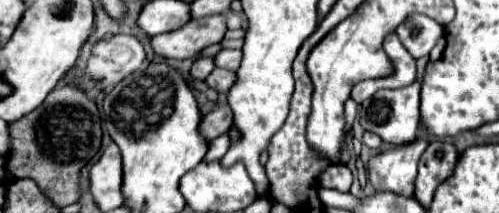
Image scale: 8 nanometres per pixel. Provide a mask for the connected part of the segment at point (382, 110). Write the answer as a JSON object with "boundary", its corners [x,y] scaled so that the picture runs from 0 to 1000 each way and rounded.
{"boundary":[[[830,380],[826,399],[806,408],[806,418],[790,418],[790,427],[766,418],[766,427],[749,437],[749,455],[733,465],[721,502],[721,587],[729,596],[729,615],[754,624],[770,671],[782,671],[782,681],[826,671],[838,624],[842,399],[846,399],[846,380]]]}

